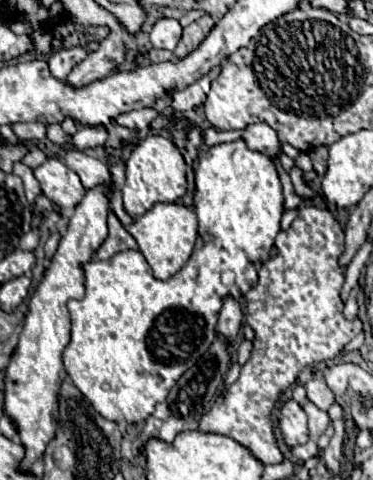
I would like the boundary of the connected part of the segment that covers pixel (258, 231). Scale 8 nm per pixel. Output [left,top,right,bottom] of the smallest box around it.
[63,139,283,423]

